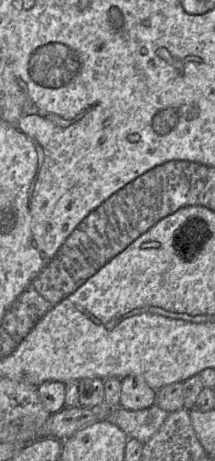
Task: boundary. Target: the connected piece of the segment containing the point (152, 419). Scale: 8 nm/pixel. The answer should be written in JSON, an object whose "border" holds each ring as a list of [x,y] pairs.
{"border":[[[156,404],[136,411],[119,406],[110,410],[106,420],[118,426],[129,438],[144,445],[159,430],[168,415],[169,412]]]}

